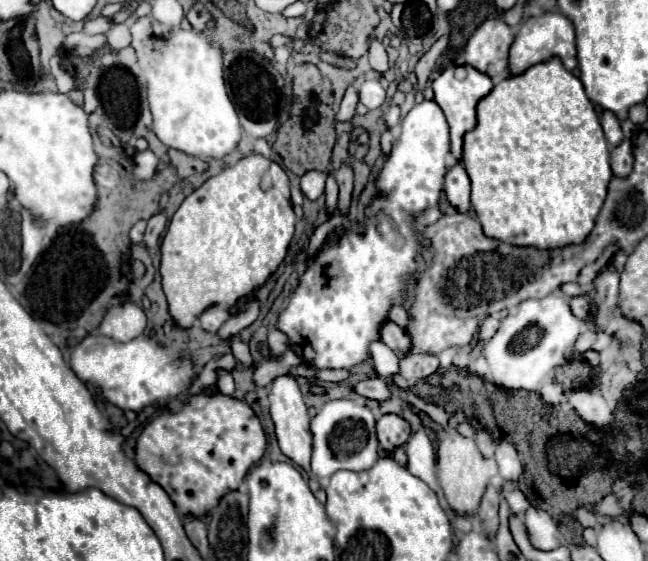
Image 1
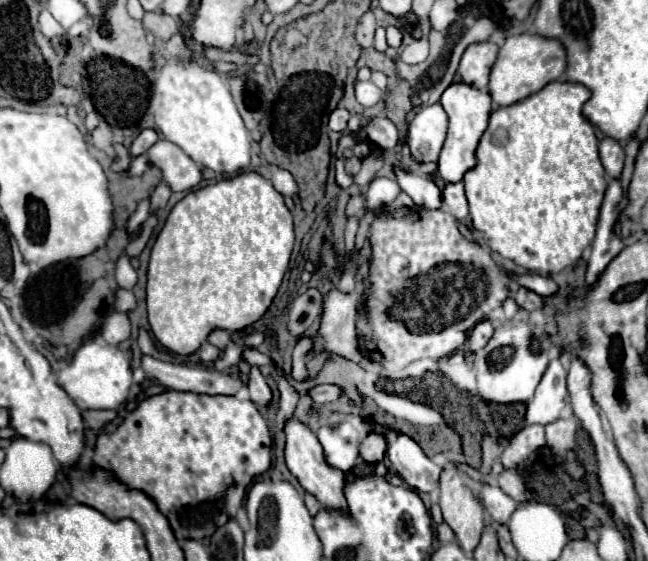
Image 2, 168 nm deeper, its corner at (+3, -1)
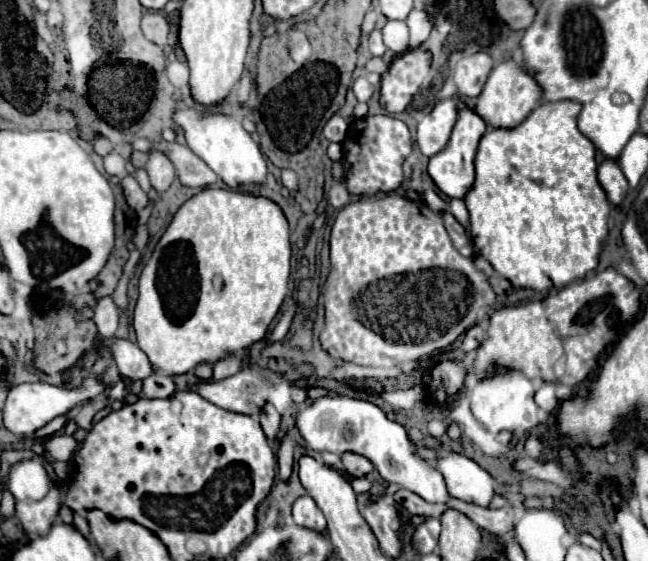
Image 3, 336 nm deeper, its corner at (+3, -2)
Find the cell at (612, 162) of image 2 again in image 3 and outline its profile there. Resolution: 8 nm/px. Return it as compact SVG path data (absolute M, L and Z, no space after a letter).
M605 157L603 163L599 165L599 183L605 189L605 193L613 205L623 203L623 199L629 191L629 185L627 185L627 179L615 159Z

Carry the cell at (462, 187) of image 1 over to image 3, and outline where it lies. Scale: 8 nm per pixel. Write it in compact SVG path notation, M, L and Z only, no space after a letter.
M451 199L451 201L449 201L449 213L451 213L463 227L469 227L469 213L467 213L467 207L465 207L465 201L463 201L463 199Z

